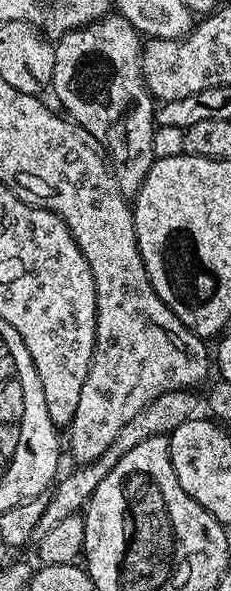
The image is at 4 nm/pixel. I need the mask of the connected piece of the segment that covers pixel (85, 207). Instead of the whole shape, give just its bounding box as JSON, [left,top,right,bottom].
[27,195,209,434]

